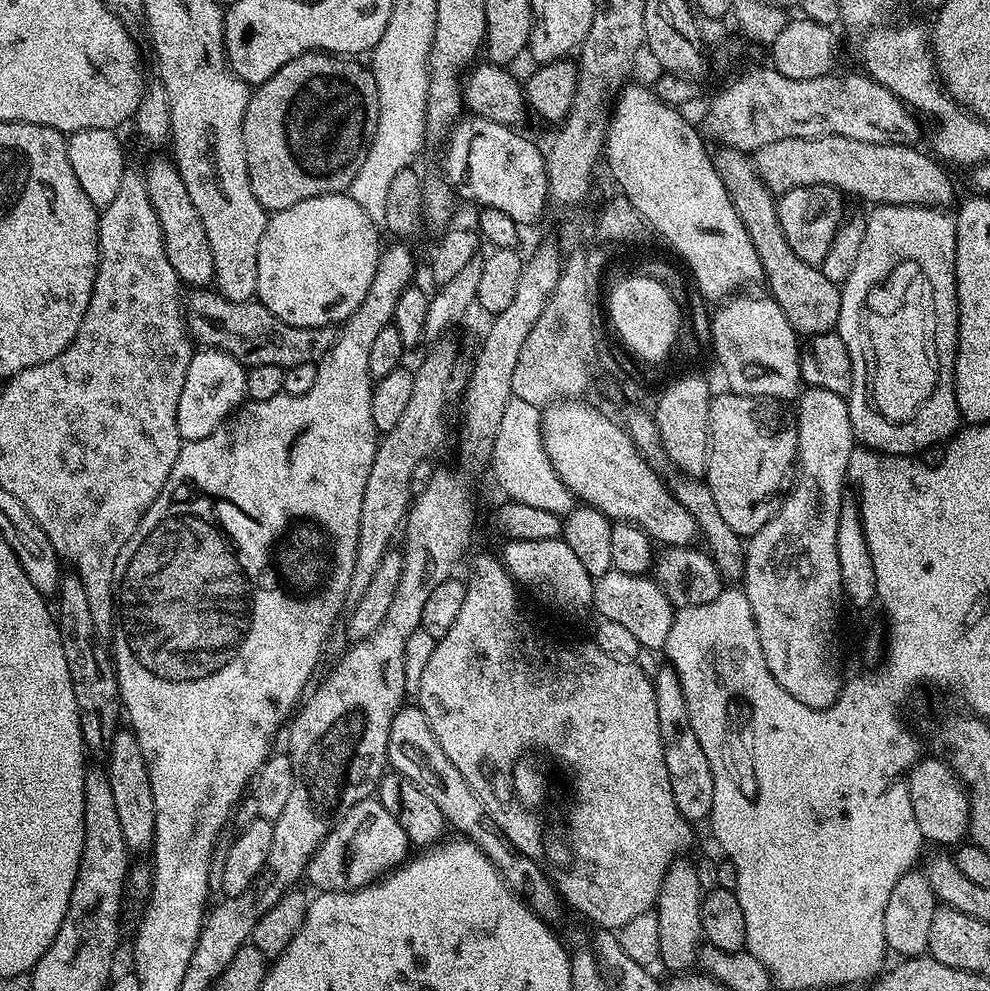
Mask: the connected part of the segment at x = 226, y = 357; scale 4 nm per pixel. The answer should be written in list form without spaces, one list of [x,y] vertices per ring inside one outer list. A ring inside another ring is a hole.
[[[201,347],[193,351],[190,366],[186,366],[186,382],[178,397],[178,430],[181,441],[206,438],[227,416],[245,403],[246,368],[230,354],[217,348]]]

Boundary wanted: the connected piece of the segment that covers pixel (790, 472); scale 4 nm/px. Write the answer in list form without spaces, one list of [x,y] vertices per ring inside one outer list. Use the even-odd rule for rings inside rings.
[[[724,390],[721,396],[712,396],[708,415],[708,467],[706,483],[722,518],[741,538],[750,538],[772,515],[780,509],[785,496],[792,491],[794,477],[798,471],[796,451],[798,430],[793,409],[783,400],[770,400],[763,396],[743,396]]]

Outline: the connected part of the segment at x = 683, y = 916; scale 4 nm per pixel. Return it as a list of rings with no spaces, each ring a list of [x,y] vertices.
[[[678,858],[666,870],[662,878],[660,893],[654,905],[658,920],[658,938],[660,939],[659,963],[669,968],[669,973],[684,974],[698,960],[702,948],[702,933],[700,930],[700,903],[705,894],[705,888],[698,882],[698,870],[695,863],[688,858]]]

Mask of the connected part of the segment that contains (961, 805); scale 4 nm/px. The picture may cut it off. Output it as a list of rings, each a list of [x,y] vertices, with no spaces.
[[[921,758],[912,765],[906,783],[909,784],[906,795],[910,798],[910,806],[914,806],[914,819],[918,822],[918,830],[925,841],[959,845],[968,830],[968,794],[956,773],[943,759]]]

